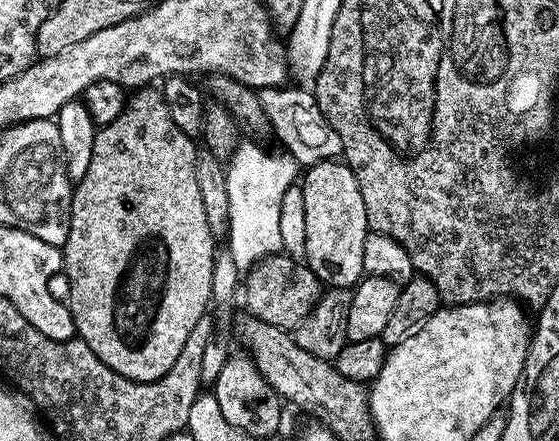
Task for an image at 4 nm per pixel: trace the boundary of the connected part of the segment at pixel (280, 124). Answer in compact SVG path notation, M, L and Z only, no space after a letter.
M296 85L283 88L263 87L257 95L267 122L269 125L271 123L277 137L285 146L283 147L285 152L296 160L299 166L309 167L322 160L339 158L343 154L341 138L326 121L321 107L317 105L315 94L311 90Z

